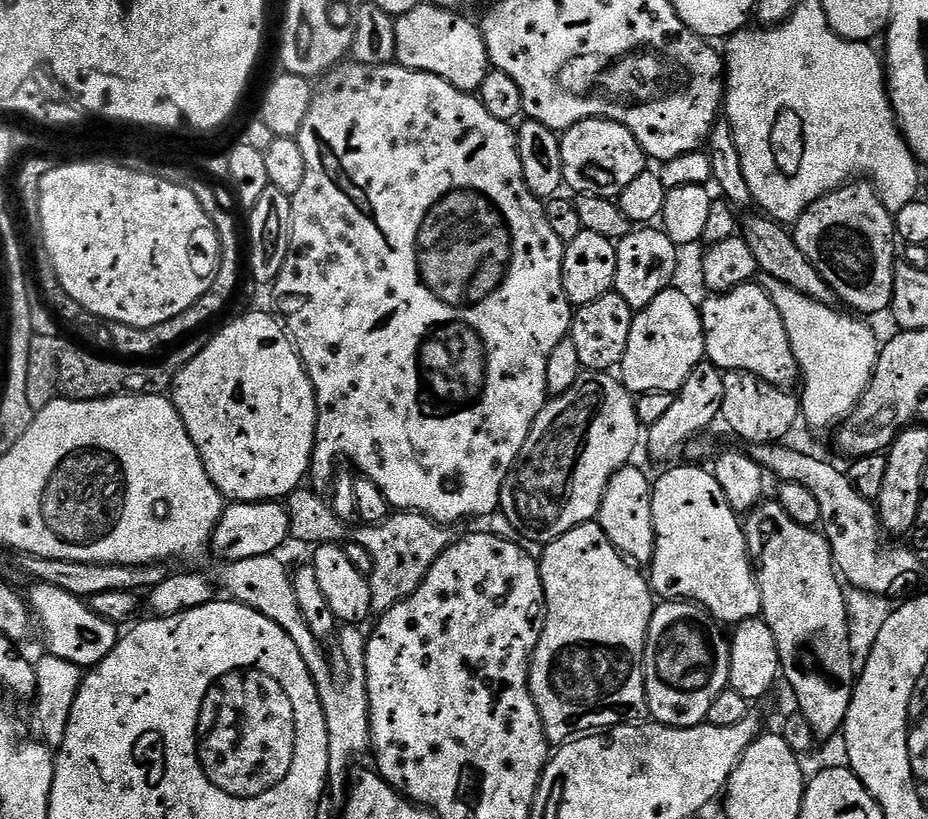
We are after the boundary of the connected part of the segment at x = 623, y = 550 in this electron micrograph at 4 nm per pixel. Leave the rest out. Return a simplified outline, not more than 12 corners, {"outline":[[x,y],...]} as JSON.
{"outline":[[619,468],[598,523],[621,556],[651,565],[650,476]]}

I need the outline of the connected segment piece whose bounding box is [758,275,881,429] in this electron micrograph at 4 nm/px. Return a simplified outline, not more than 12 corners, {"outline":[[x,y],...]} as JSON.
{"outline":[[761,275],[804,392],[803,423],[844,423],[881,345],[855,315]]}

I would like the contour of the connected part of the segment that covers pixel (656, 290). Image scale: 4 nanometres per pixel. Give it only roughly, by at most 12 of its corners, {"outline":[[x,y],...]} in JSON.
{"outline":[[640,226],[616,244],[615,291],[634,310],[673,283],[678,245]]}

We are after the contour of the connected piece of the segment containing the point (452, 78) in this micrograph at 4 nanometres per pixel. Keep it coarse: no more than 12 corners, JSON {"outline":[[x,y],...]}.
{"outline":[[421,2],[395,17],[395,63],[479,93],[479,23]]}

